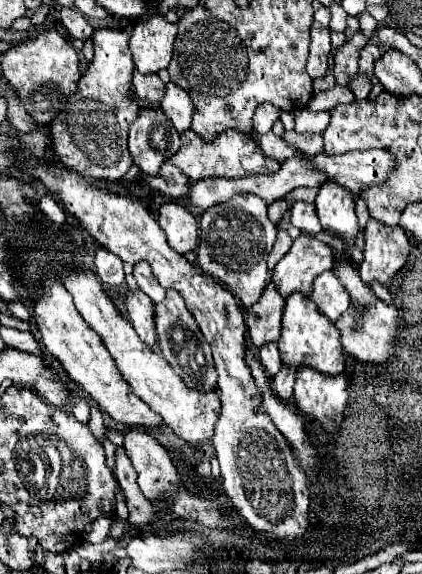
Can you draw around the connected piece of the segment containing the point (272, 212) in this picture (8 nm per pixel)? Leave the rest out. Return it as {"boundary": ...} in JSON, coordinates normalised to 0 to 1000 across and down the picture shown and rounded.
{"boundary":[[[675,348],[642,355],[642,359],[637,359],[637,376],[642,376],[642,383],[647,383],[652,390],[661,390],[666,380],[671,380],[671,373],[680,369],[680,362],[685,362],[685,355],[680,355]]]}

